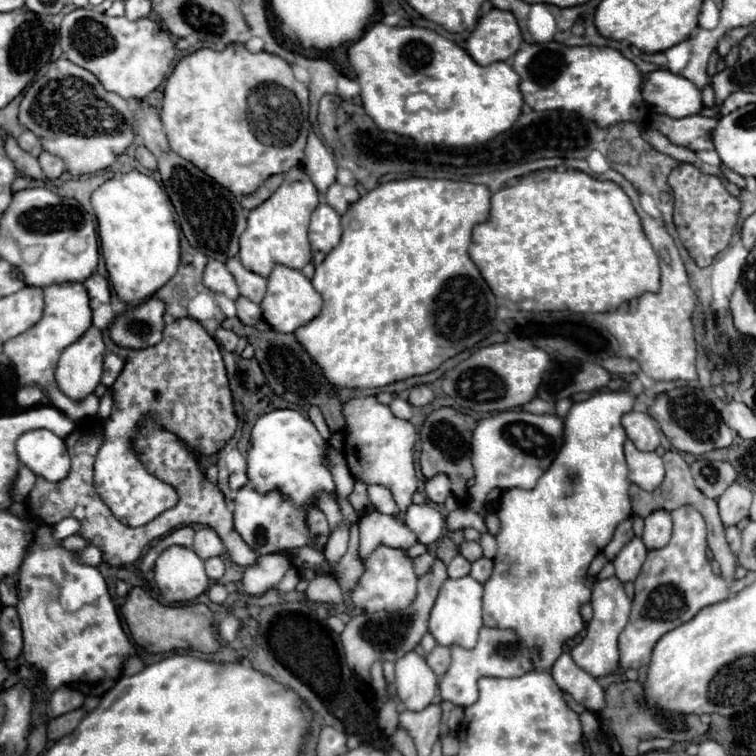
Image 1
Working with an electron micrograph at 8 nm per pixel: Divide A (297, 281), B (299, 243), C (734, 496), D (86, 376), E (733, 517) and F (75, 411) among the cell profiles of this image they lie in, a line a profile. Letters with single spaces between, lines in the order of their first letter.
A
B
C E
D
F

